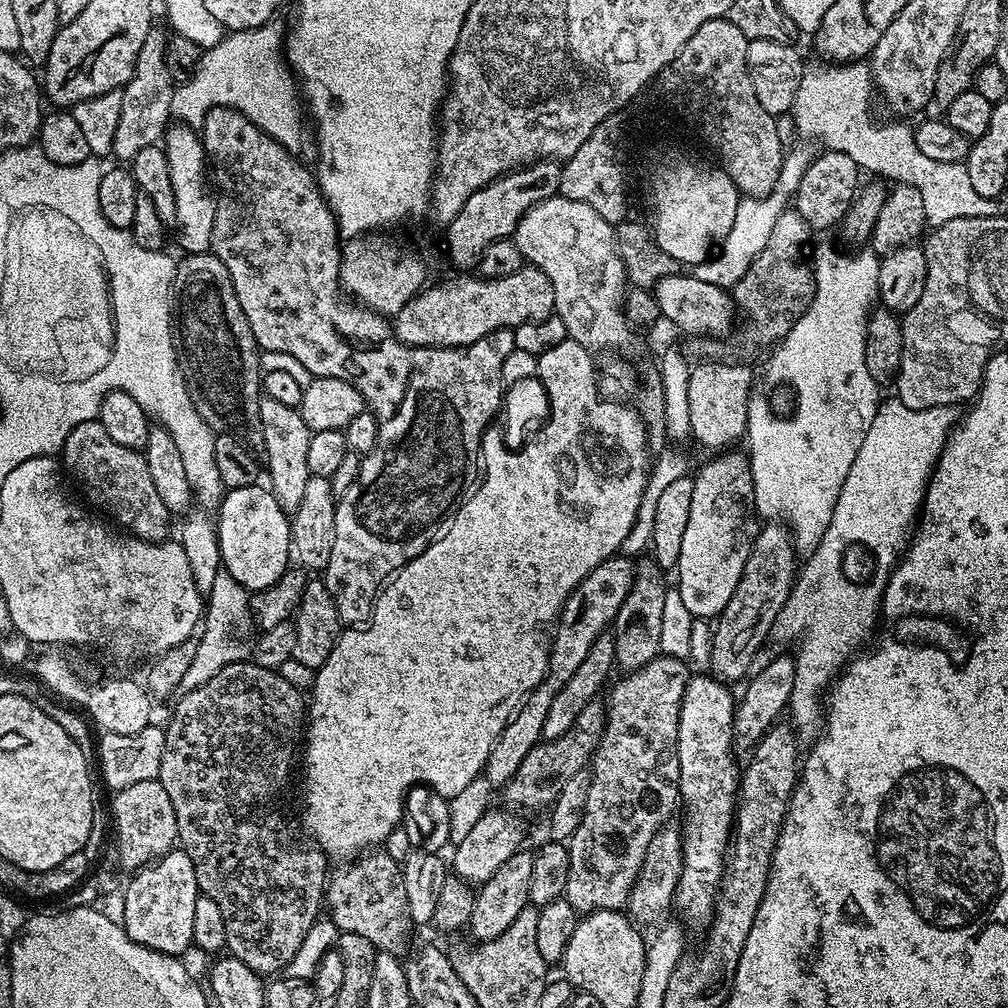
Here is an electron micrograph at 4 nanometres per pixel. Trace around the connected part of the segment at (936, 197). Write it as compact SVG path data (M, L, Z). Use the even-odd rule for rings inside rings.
M820 62L817 68L809 67L804 73L802 82L794 94L794 102L790 119L796 123L796 132L800 136L820 136L823 147L829 152L850 154L856 165L865 173L873 172L872 176L883 178L896 184L909 184L922 194L922 206L926 206L926 221L935 226L945 224L954 218L974 218L975 216L1002 216L1006 208L1000 205L999 199L982 198L982 194L974 191L970 183L970 174L966 174L963 162L934 162L934 158L926 158L922 150L918 150L916 137L908 128L899 128L896 124L879 124L872 117L872 94L874 85L872 70L864 62Z

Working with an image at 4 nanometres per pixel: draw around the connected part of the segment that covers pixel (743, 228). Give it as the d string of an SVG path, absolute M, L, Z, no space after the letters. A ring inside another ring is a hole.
M789 151L780 167L778 180L774 182L774 190L765 196L744 196L741 199L738 214L734 214L734 226L730 226L730 234L726 234L724 243L715 255L695 265L694 274L698 282L710 282L710 286L730 290L742 278L742 274L750 270L753 262L769 247L771 230L784 213L786 205L795 197L798 182L802 182L802 174L808 169L809 159L809 153Z

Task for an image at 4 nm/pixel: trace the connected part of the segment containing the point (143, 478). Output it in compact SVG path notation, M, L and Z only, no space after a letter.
M99 419L87 420L70 430L62 449L62 464L67 475L76 479L85 498L94 507L101 508L109 516L109 521L117 520L121 524L117 525L125 533L148 540L151 544L169 539L170 513L166 510L166 502L162 502L158 489L154 487L150 470L146 470L143 451L114 442Z

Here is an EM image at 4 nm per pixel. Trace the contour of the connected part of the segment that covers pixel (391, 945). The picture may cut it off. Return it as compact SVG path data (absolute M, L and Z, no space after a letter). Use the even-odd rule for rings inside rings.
M369 850L331 873L324 902L340 932L362 934L381 953L399 953L408 940L410 919L406 906L404 874L398 860L384 850Z

